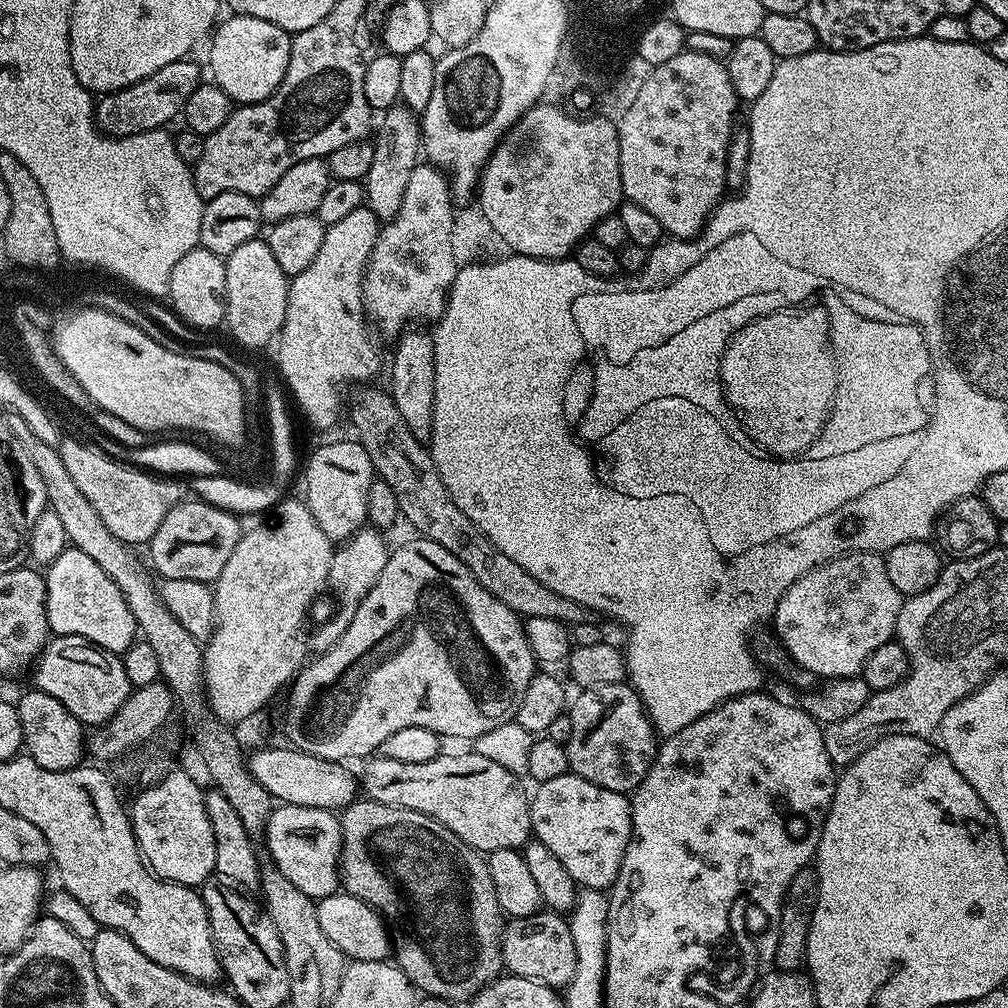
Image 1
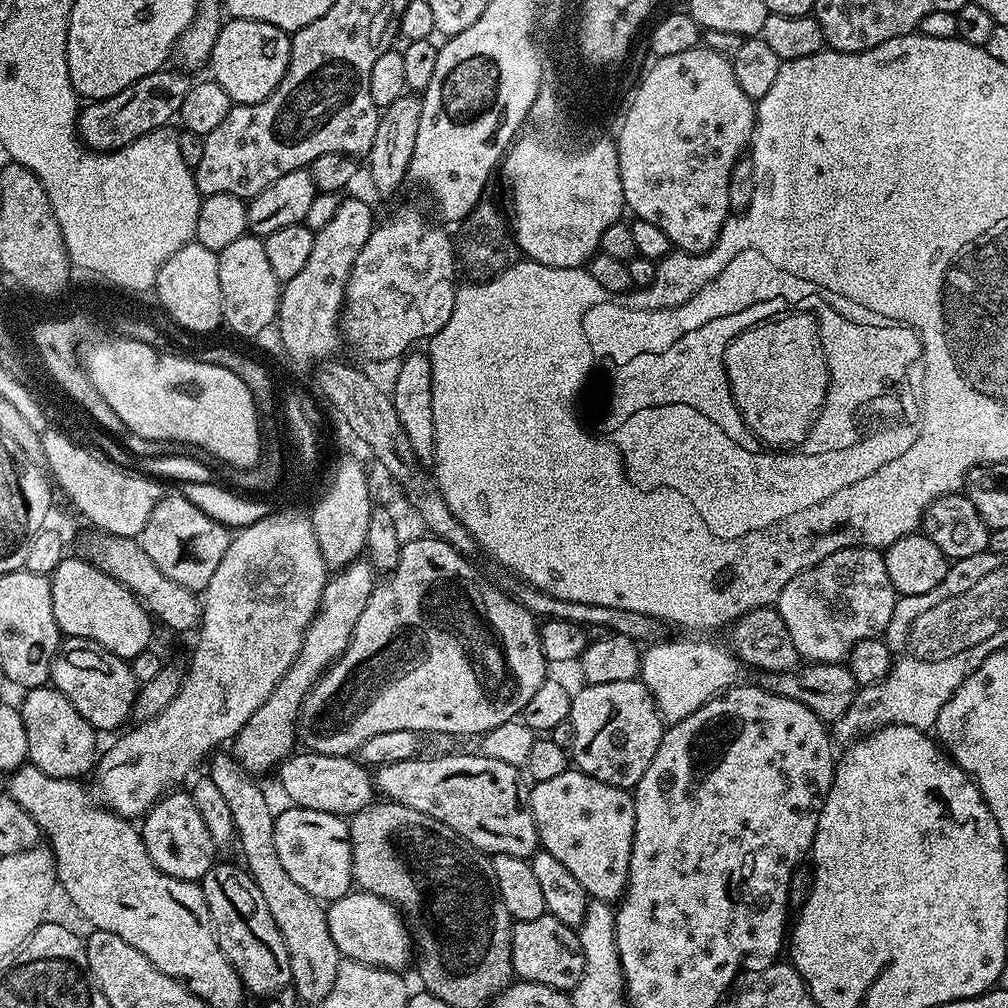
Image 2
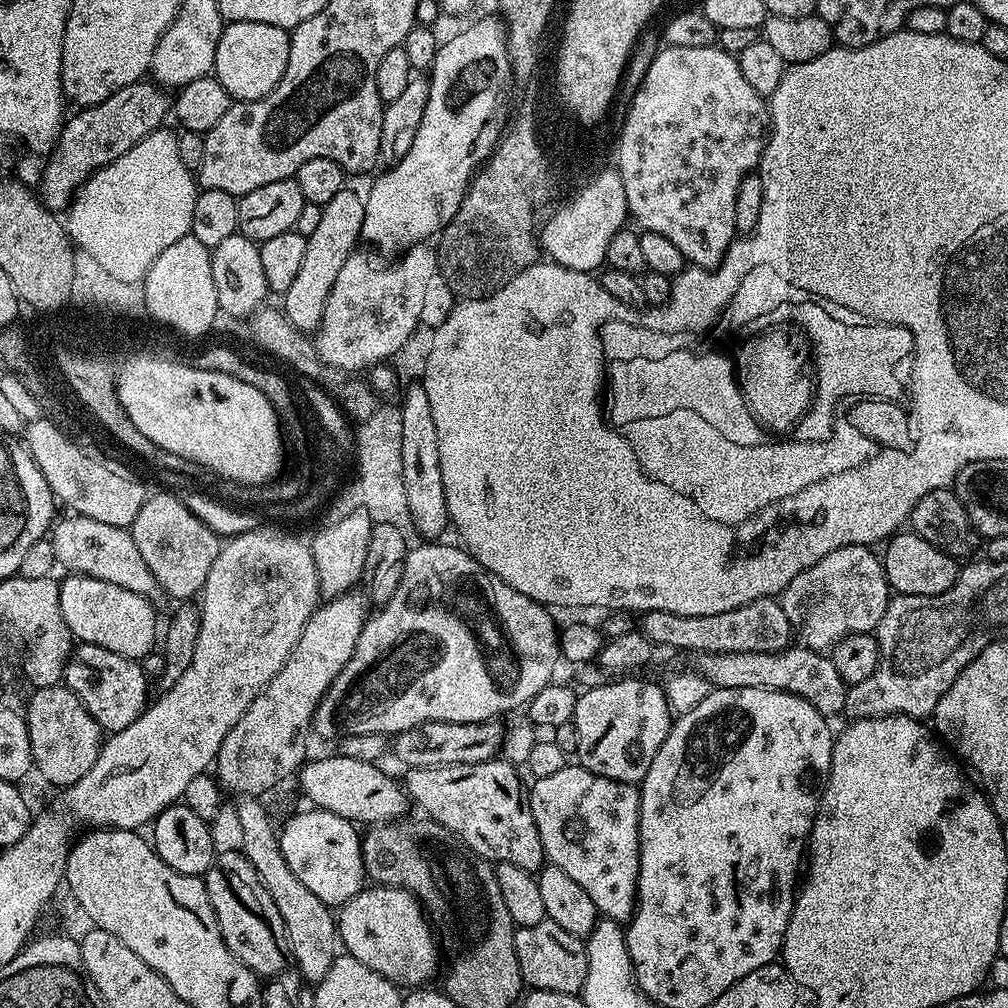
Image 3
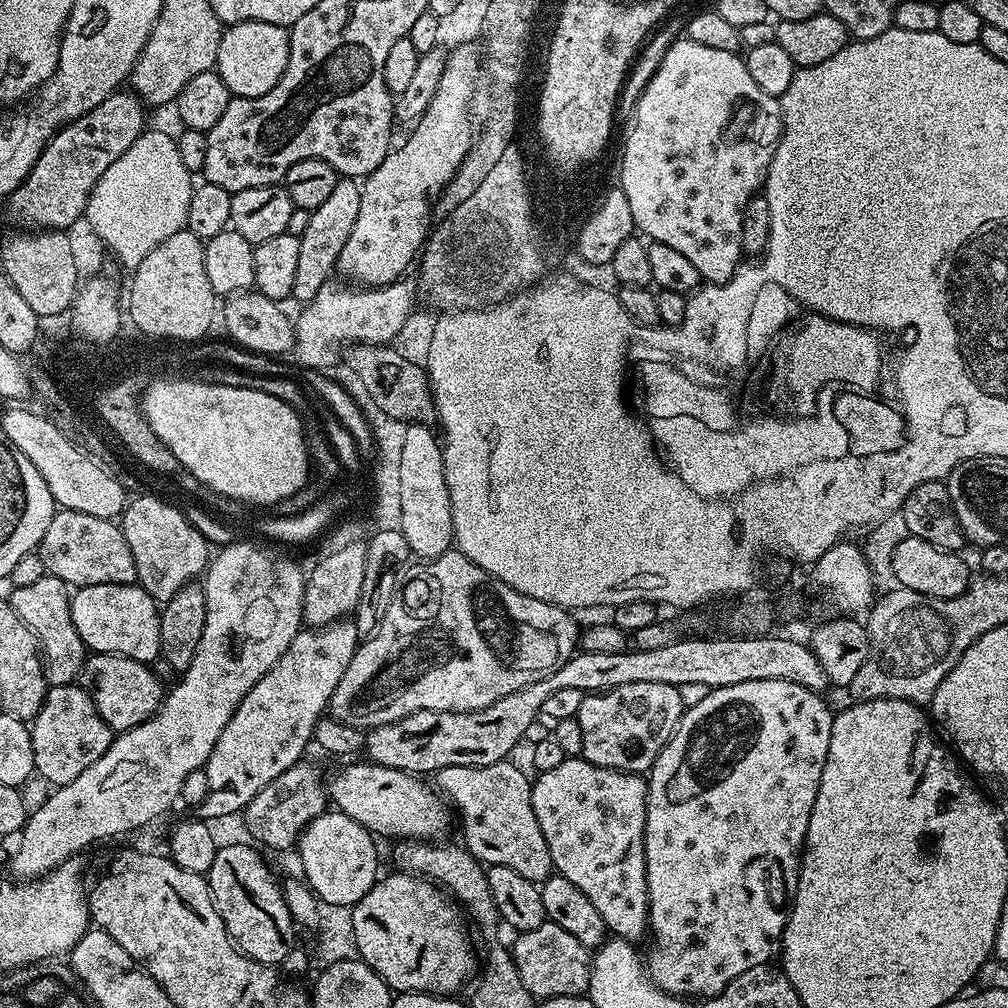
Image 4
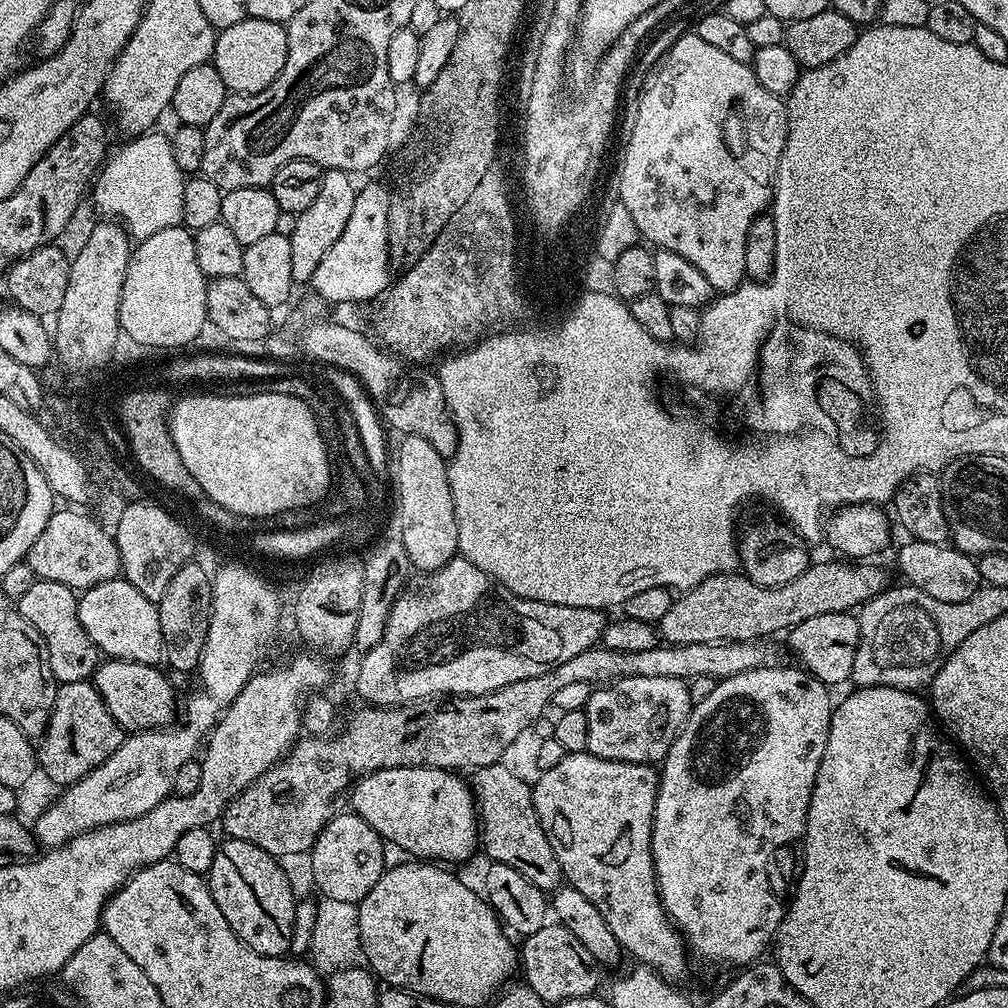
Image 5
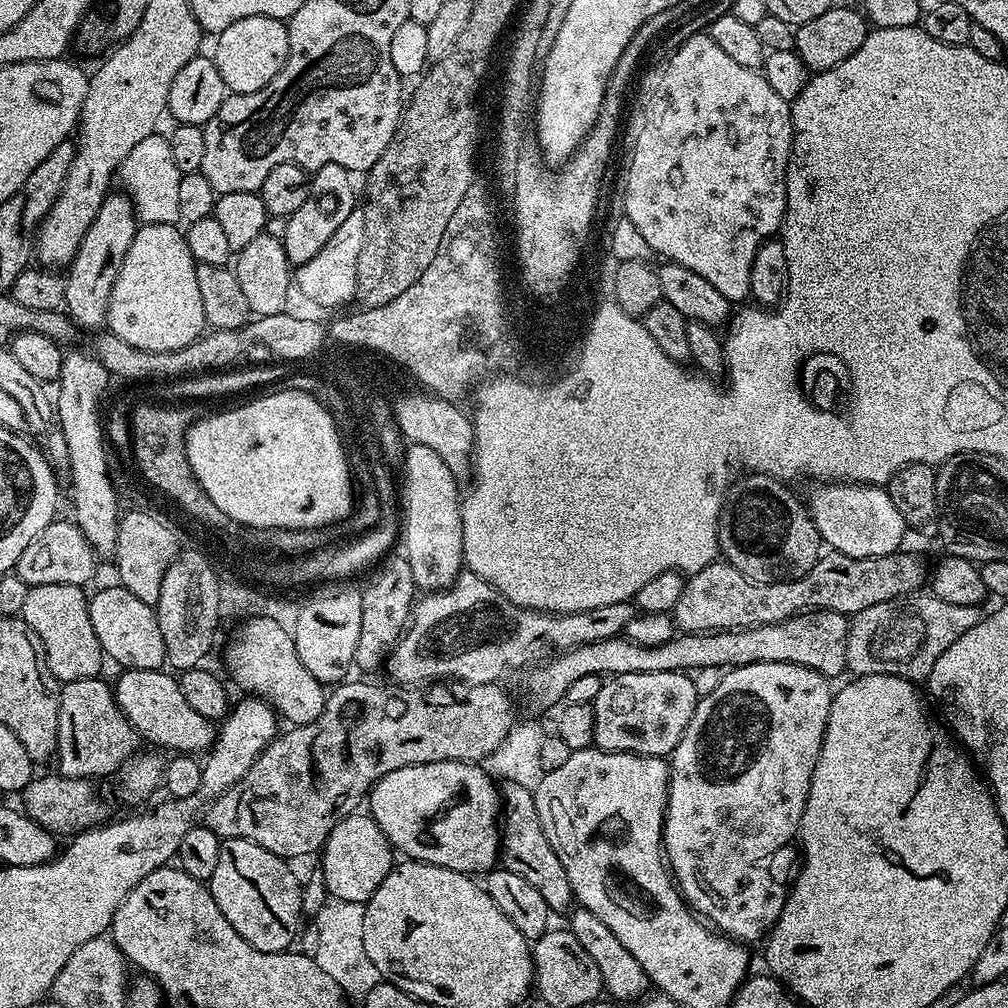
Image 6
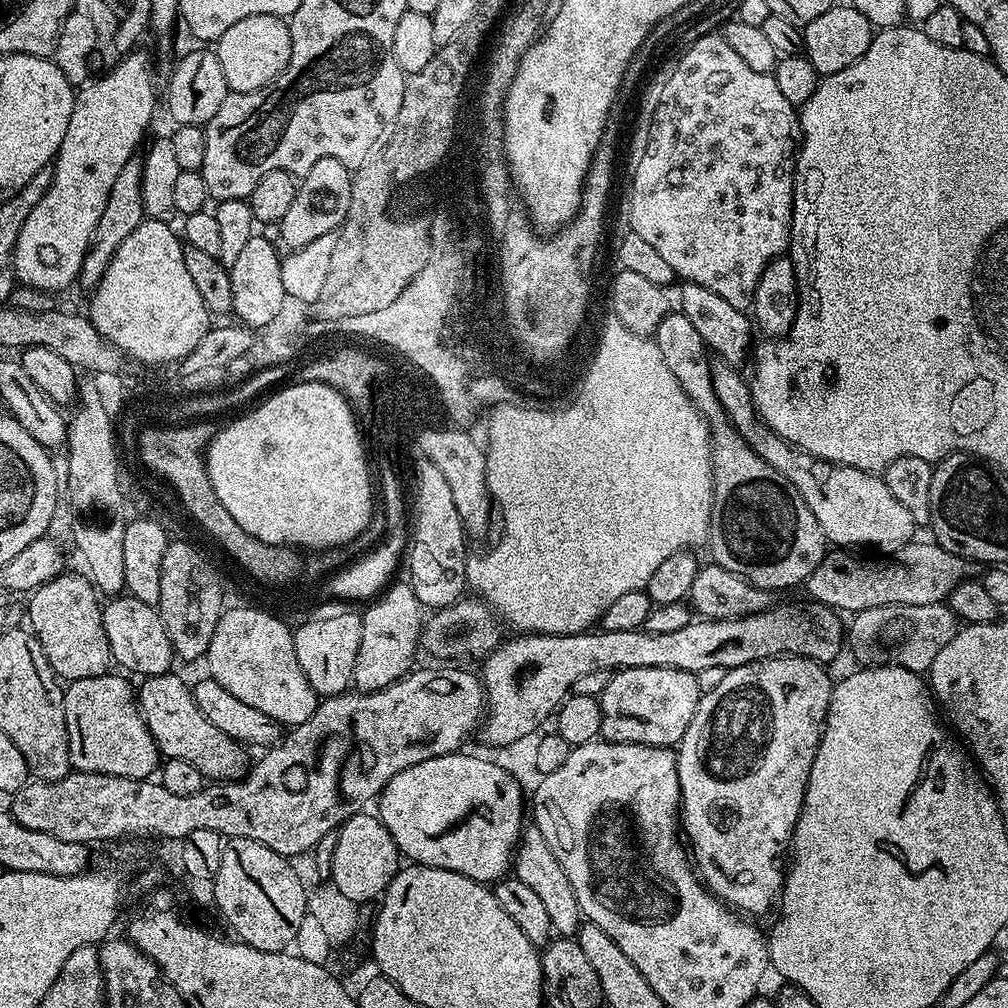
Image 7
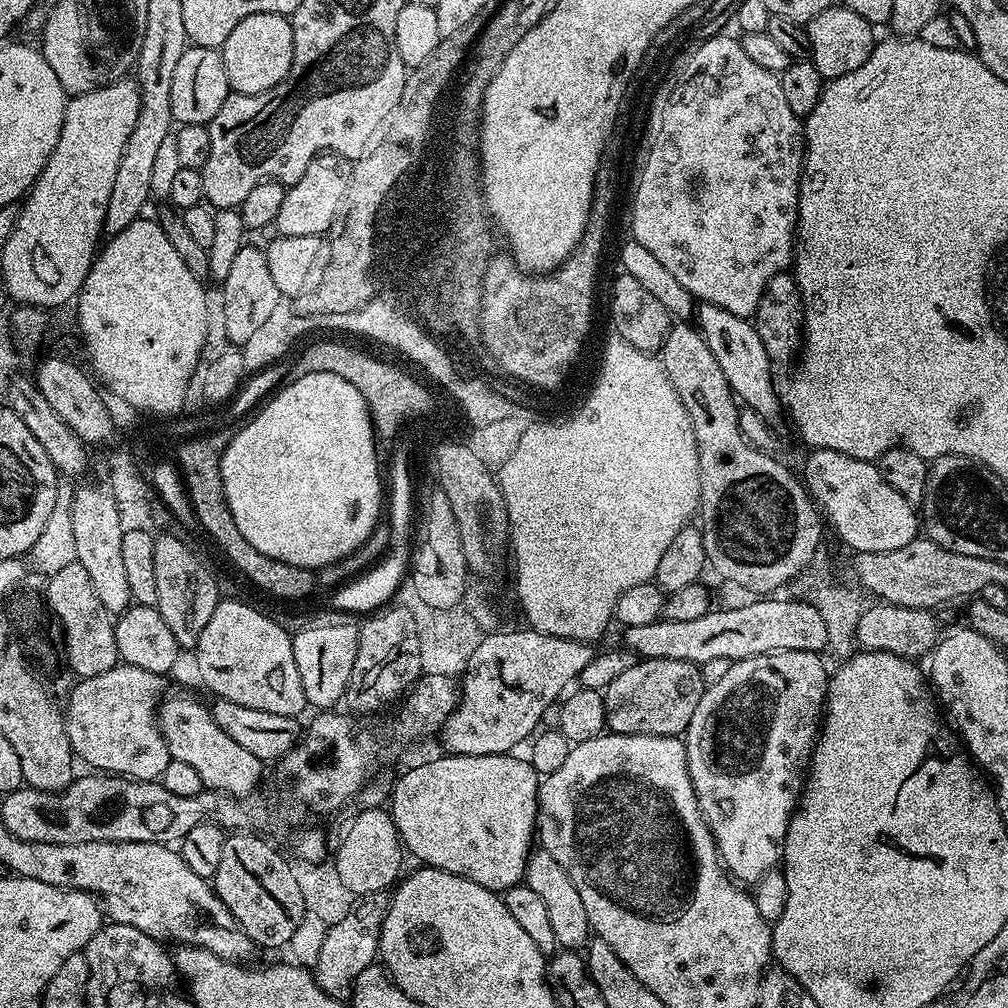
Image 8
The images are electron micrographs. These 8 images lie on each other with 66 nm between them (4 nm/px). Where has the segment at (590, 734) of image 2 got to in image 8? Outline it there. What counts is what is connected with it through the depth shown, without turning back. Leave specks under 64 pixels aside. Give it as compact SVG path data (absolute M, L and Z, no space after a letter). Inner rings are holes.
M643 658L637 659L629 668L622 670L622 674L618 674L618 678L614 678L614 682L610 682L608 688L603 689L604 705L608 711L608 723L607 727L611 731L618 734L646 734L647 736L680 736L687 733L690 726L690 718L694 718L694 710L698 710L698 702L702 698L706 687L706 679L702 673L701 665L691 664L690 662L682 662L681 660L675 660L674 658L654 658L653 660L645 660Z

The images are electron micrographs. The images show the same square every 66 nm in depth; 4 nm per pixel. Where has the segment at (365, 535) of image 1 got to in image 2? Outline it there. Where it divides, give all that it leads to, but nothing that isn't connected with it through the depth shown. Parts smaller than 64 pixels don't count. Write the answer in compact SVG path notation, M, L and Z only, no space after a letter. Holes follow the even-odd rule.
M364 558L354 559L329 575L320 599L320 611L304 629L304 641L290 670L278 682L278 686L274 686L270 698L266 698L266 702L262 702L262 706L250 714L250 722L246 722L236 739L231 741L231 755L235 756L245 771L251 774L268 772L271 768L273 771L293 755L298 744L300 705L320 675L348 648L354 626L358 626L358 614L366 610L366 602L370 602L370 594L376 589L377 583L377 569Z

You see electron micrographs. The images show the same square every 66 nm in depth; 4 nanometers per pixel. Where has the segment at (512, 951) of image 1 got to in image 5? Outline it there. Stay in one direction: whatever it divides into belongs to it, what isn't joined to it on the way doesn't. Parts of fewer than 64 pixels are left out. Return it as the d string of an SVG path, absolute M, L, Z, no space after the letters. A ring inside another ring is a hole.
M549 922L542 930L534 930L534 934L523 937L518 948L518 968L522 973L523 983L528 984L530 990L534 990L534 994L538 994L538 998L542 998L549 1006L559 1006L570 998L593 995L599 989L596 987L600 984L602 972L594 954L590 954L590 950L586 950L586 946L582 946L582 942L578 942L578 938L574 938L574 934L570 934L570 930L566 930L559 922Z

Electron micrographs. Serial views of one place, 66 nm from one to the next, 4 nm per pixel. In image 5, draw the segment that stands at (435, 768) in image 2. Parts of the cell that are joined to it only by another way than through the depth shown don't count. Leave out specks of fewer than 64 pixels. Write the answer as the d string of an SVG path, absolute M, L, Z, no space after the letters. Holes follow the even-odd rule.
M504 762L491 764L475 769L470 776L478 820L482 825L482 852L489 856L489 861L518 870L518 874L534 882L538 890L551 894L561 887L564 875L558 866L554 846L550 846L550 838L546 838L546 830L542 830L542 822L532 797L533 785L527 784L514 769L506 765Z

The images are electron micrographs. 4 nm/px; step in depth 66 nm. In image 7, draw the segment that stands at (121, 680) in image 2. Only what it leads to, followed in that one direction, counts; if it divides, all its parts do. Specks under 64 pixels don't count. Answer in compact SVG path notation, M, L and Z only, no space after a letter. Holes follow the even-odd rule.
M149 676L138 688L140 713L158 746L161 757L182 758L190 762L209 781L227 782L241 779L250 767L250 759L240 741L232 740L198 706L192 697L191 687L180 676Z

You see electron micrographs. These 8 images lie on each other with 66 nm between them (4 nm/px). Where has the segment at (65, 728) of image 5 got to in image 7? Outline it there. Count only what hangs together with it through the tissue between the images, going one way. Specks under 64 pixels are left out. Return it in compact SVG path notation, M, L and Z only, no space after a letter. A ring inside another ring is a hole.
M124 674L112 675L74 680L64 688L70 762L77 772L97 772L131 780L147 780L159 769L162 757L140 713L134 684L132 688L128 681L131 679Z

